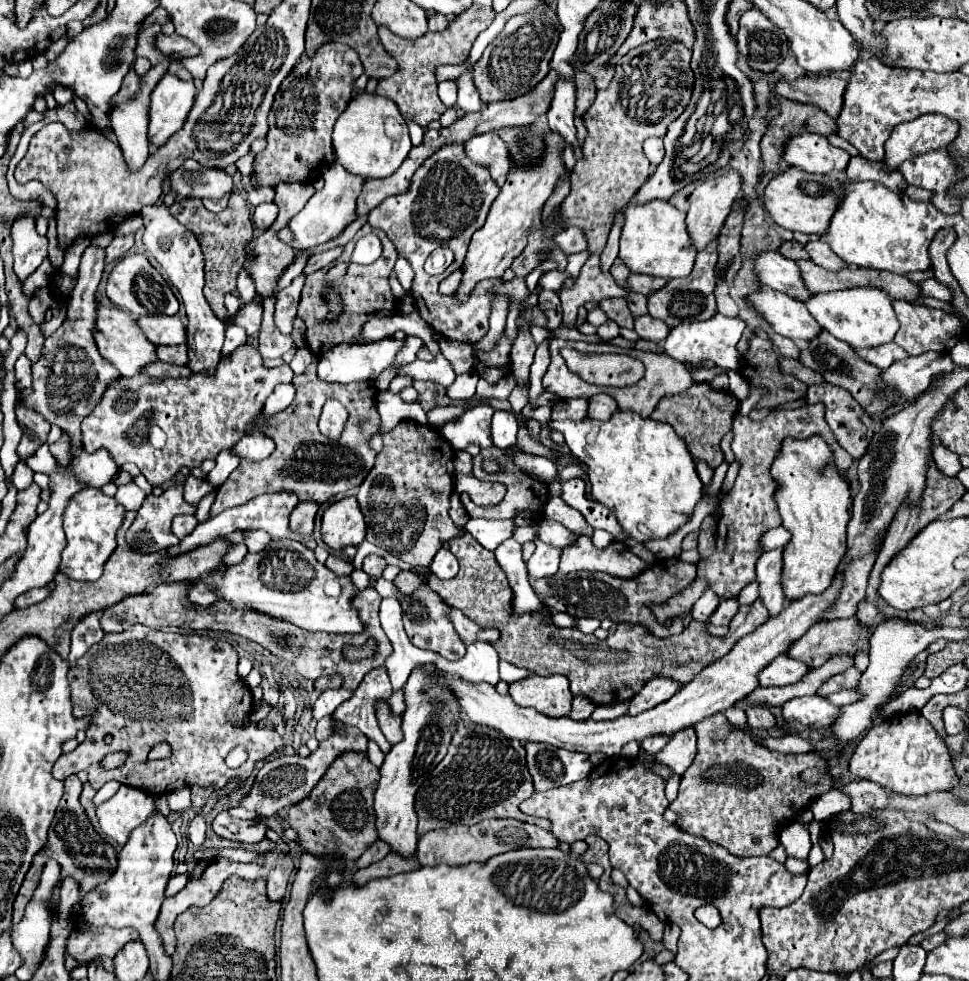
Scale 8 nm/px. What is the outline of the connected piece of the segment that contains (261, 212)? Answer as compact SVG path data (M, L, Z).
M263 203L263 205L257 205L255 211L253 211L253 223L259 227L259 229L269 229L273 225L273 221L277 219L277 205L275 203Z

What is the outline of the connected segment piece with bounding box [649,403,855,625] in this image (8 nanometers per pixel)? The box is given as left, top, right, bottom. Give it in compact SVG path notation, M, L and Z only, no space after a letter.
M821 403L805 405L805 407L797 407L797 409L777 409L775 413L769 413L761 421L753 421L749 417L737 415L735 423L733 423L733 435L735 435L733 437L733 453L735 453L737 461L741 463L741 469L739 469L733 489L721 499L721 505L719 505L721 515L717 521L715 551L709 555L709 559L699 561L699 575L695 577L695 581L689 587L685 587L681 593L677 593L675 597L671 597L663 603L649 605L651 613L655 615L657 623L661 623L661 625L667 625L669 621L675 621L677 617L687 617L691 613L693 603L703 595L703 591L707 587L711 591L715 591L720 598L732 598L738 596L746 585L756 580L755 564L763 551L761 537L769 529L775 529L781 525L781 517L779 517L777 503L775 503L777 483L769 475L769 469L781 451L783 439L787 439L787 437L809 439L813 435L823 437L825 443L829 443L829 447L833 451L835 467L841 473L841 477L847 479L847 483L853 481L849 477L849 469L853 467L855 459L847 451L843 451L839 447L839 443L835 441L833 431L829 429L829 425L825 421L825 407Z

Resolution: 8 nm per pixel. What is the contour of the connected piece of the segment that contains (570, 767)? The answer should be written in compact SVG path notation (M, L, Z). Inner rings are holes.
M527 743L527 767L533 775L535 791L547 791L553 787L581 781L591 771L589 755L555 749L545 743Z

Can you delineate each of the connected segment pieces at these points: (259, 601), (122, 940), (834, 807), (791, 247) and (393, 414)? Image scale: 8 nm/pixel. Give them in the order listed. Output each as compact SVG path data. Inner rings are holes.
M271 541L261 553L247 553L239 565L223 565L197 579L187 599L203 609L227 601L233 609L251 609L275 619L289 621L305 631L325 633L363 633L365 623L353 607L357 587L349 577L337 577L317 563L313 551L305 551L295 541Z
M95 927L85 931L75 929L67 937L65 951L79 963L89 963L99 955L113 959L133 939L139 939L137 931L133 929L111 929L111 927Z
M833 787L829 793L821 795L813 803L811 811L813 811L815 821L825 821L827 817L833 817L837 813L849 811L849 797L845 797L845 793L839 791L839 787Z
M785 241L779 249L779 253L787 259L793 259L793 261L799 261L799 259L809 259L809 253L797 243L797 241Z
M391 391L379 393L379 397L377 397L377 409L379 409L379 415L381 415L381 427L383 427L383 431L371 439L371 447L375 451L381 449L383 433L387 429L393 429L401 421L401 417L403 419L405 417L413 417L420 424L434 429L428 422L427 415L425 415L425 411L421 409L419 403L405 403L397 393L391 393Z

